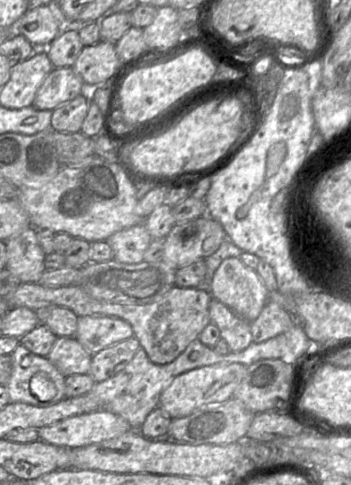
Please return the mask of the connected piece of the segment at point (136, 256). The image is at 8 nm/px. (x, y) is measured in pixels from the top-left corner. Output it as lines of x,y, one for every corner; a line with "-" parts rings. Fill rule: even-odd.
144,222
118,231
106,239
112,249
112,258
127,264
144,261
144,252
151,241

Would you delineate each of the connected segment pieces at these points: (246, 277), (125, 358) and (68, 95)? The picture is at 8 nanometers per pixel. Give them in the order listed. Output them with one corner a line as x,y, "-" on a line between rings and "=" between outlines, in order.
240,258
224,259
216,269
209,290
212,299
218,300
247,322
254,321
269,300
269,290
256,270
242,263
=
131,337
92,355
88,375
98,383
123,370
141,348
136,337
=
72,67
53,68
38,88
32,106
52,111
85,92
85,83

